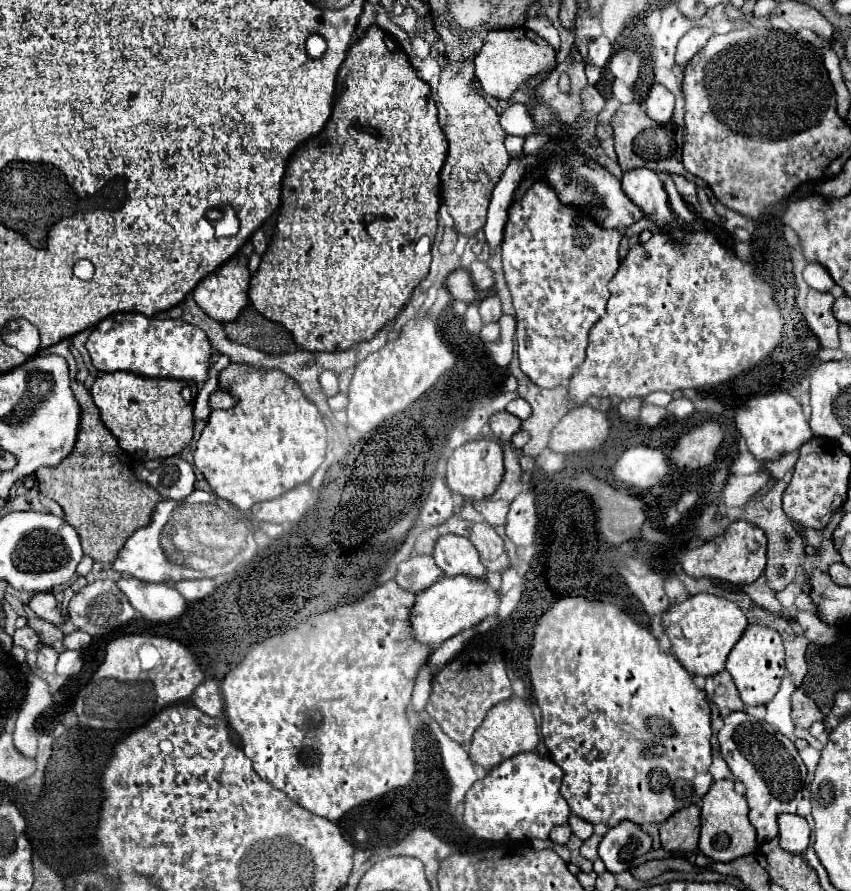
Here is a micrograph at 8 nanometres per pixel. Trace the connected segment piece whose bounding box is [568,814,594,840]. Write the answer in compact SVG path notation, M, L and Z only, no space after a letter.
M574 814L568 818L568 824L570 824L572 832L574 832L578 838L582 838L582 840L588 840L588 838L592 836L592 832L594 832L590 822L586 822L586 820L582 820L582 818L574 816Z

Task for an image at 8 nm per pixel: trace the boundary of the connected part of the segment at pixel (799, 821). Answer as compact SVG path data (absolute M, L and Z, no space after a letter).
M782 814L780 816L780 846L792 854L804 856L810 844L810 826L798 814Z

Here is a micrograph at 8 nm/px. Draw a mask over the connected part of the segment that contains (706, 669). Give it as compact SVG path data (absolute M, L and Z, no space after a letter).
M696 594L682 604L672 604L664 614L666 636L672 642L672 654L690 674L712 676L724 670L724 662L748 626L744 612L730 600L714 594Z

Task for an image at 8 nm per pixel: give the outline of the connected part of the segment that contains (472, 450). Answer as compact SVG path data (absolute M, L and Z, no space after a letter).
M474 440L452 452L448 458L448 488L462 494L466 500L482 500L496 492L504 476L504 452L496 440Z

